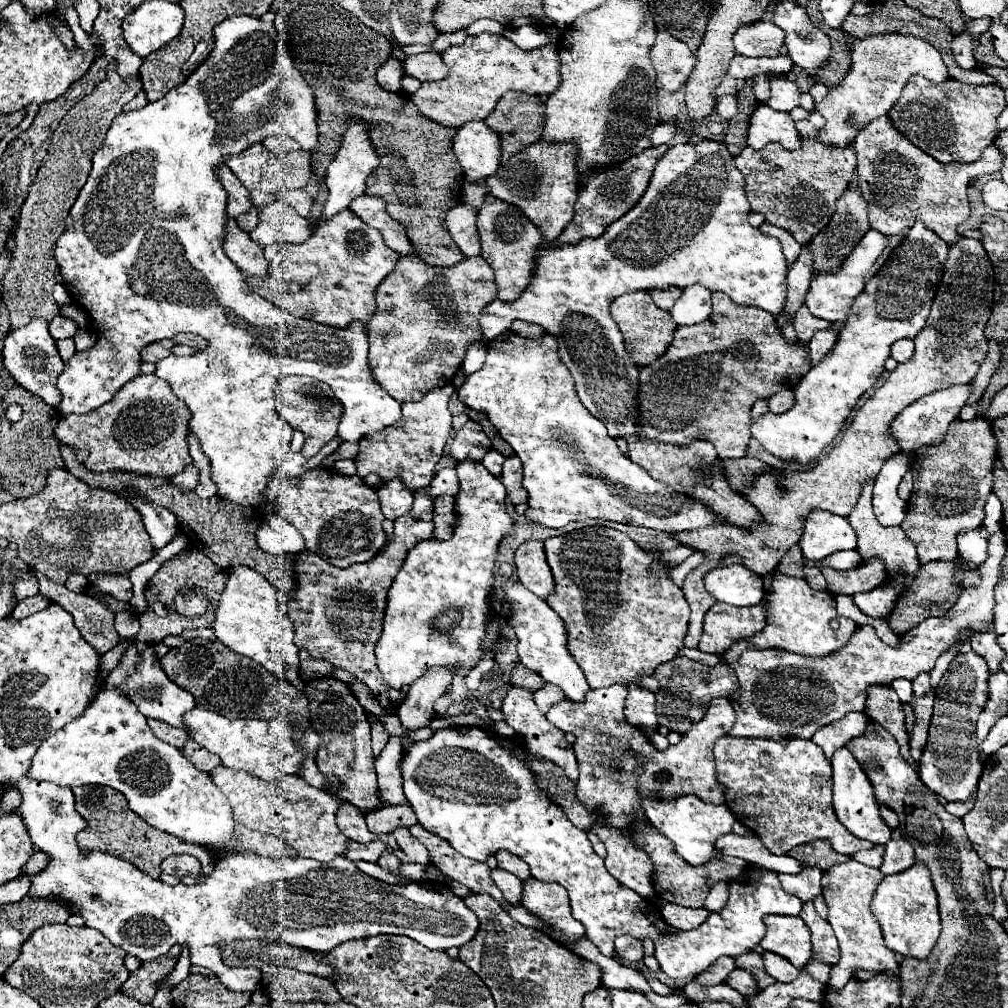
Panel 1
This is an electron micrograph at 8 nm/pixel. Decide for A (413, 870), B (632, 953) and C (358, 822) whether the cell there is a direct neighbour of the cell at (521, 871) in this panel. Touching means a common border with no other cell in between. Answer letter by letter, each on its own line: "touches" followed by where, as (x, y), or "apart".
A: apart
B: apart
C: apart

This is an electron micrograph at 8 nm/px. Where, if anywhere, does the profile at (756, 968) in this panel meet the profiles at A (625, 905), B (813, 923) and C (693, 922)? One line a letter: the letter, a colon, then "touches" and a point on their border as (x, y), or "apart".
A: touches (744, 953)
B: apart
C: apart

